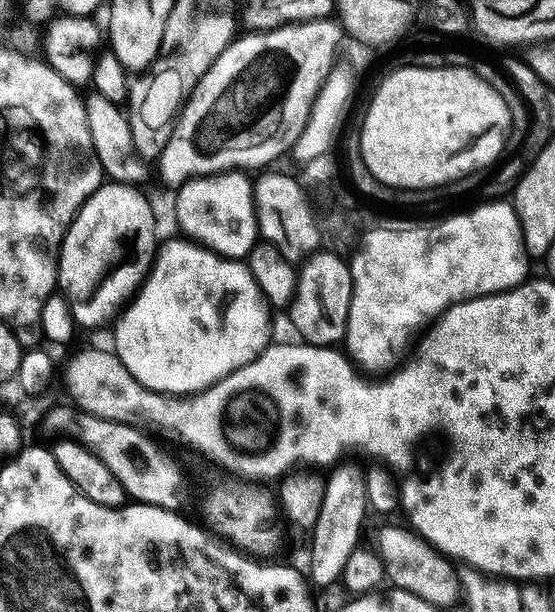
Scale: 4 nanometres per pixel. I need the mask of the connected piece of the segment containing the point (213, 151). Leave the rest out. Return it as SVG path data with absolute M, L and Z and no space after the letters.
M321 19L282 25L278 29L248 31L244 33L248 41L237 36L240 45L236 45L236 49L227 46L228 53L223 50L224 57L218 55L220 65L216 65L212 73L206 71L208 77L202 75L204 85L188 94L172 126L170 139L158 158L161 179L171 187L179 187L194 177L259 170L271 166L268 164L278 160L283 153L285 156L302 135L314 99L337 64L336 48L340 45L340 33L342 37L341 26L335 20Z

